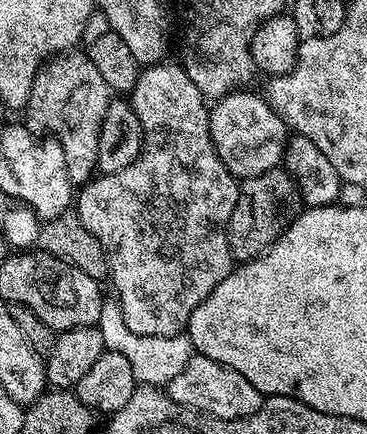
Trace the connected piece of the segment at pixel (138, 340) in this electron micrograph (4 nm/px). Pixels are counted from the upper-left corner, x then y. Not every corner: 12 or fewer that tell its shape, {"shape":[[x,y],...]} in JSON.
{"shape":[[105,301],[104,348],[133,365],[135,382],[166,385],[189,365],[186,334],[145,337]]}

